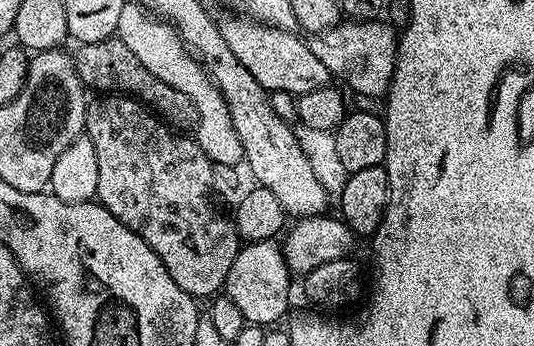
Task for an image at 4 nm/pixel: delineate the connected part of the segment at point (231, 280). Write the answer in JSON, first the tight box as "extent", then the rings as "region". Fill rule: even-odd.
{"extent":[225,241,293,328],"region":[[[278,241],[248,242],[240,249],[237,260],[233,260],[233,268],[229,268],[225,294],[241,308],[244,323],[267,328],[288,313],[287,293],[291,290],[291,278],[293,271],[283,259],[283,247]]]}

